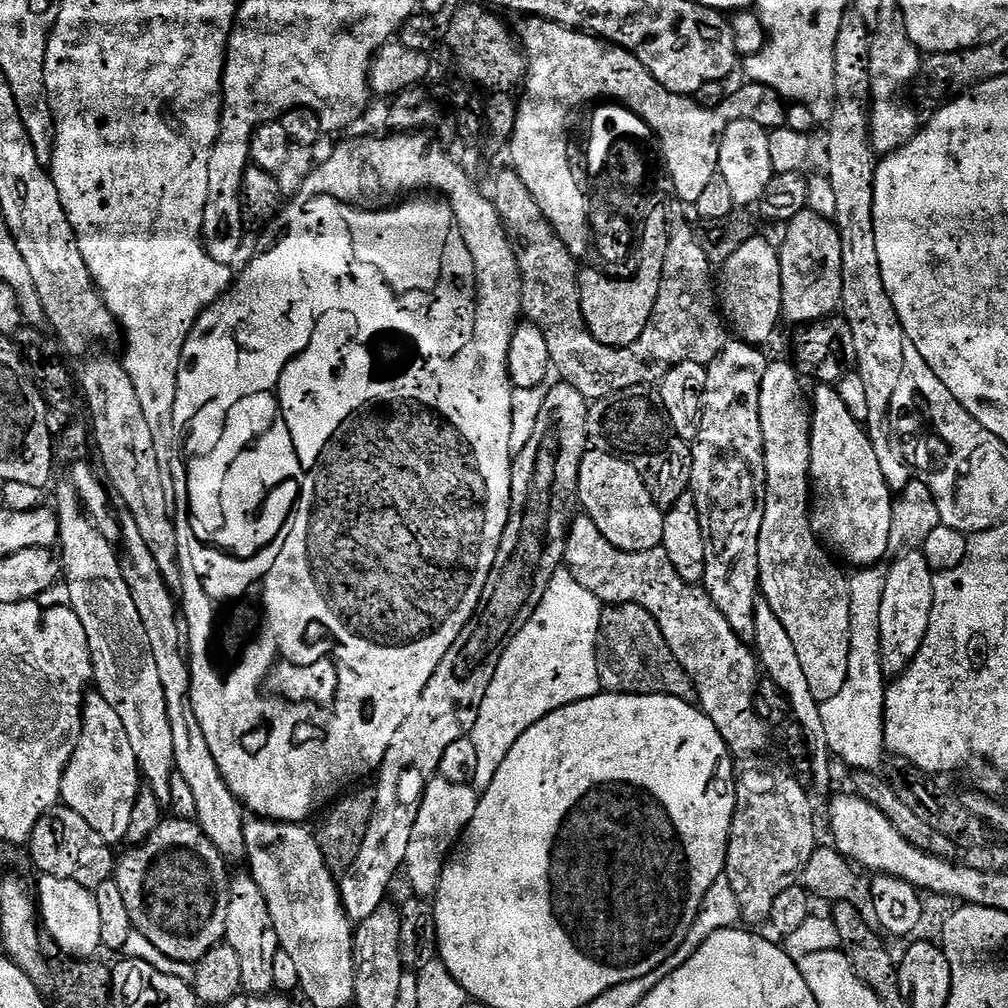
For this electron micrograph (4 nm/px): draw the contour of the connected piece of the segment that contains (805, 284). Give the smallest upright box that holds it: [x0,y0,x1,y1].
[779,208,842,326]

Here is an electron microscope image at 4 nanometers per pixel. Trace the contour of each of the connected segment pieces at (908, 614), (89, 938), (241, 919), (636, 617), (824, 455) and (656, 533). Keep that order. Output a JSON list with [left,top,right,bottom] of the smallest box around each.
[[880,550,934,674],[38,875,102,958],[222,875,281,996],[596,604,696,704],[810,386,894,569],[577,449,664,552]]

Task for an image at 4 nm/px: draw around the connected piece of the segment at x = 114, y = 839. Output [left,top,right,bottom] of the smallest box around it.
[60,703,142,846]

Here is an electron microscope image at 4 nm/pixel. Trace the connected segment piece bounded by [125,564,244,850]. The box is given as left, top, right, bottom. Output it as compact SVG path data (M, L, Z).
M130 564L125 571L125 580L131 590L131 597L134 598L134 606L142 617L147 637L150 638L151 650L158 667L158 678L162 683L163 693L166 694L167 718L174 741L175 769L179 779L181 776L190 790L196 810L195 819L204 836L210 838L216 848L227 850L236 845L239 847L244 843L244 814L241 805L230 785L221 777L205 736L200 728L194 726L191 716L188 703L191 671L187 661L182 660L182 630L173 593L163 580L158 564L152 564L152 568L135 568Z

